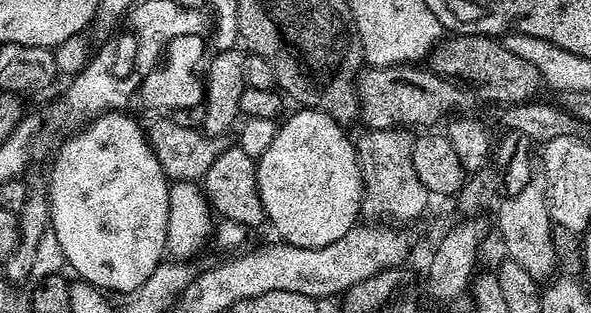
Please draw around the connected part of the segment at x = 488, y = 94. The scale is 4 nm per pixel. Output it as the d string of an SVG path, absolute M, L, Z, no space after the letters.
M464 33L446 37L433 49L431 69L439 77L469 86L479 97L499 102L501 106L530 101L543 86L539 70L527 60L520 59L492 35Z

